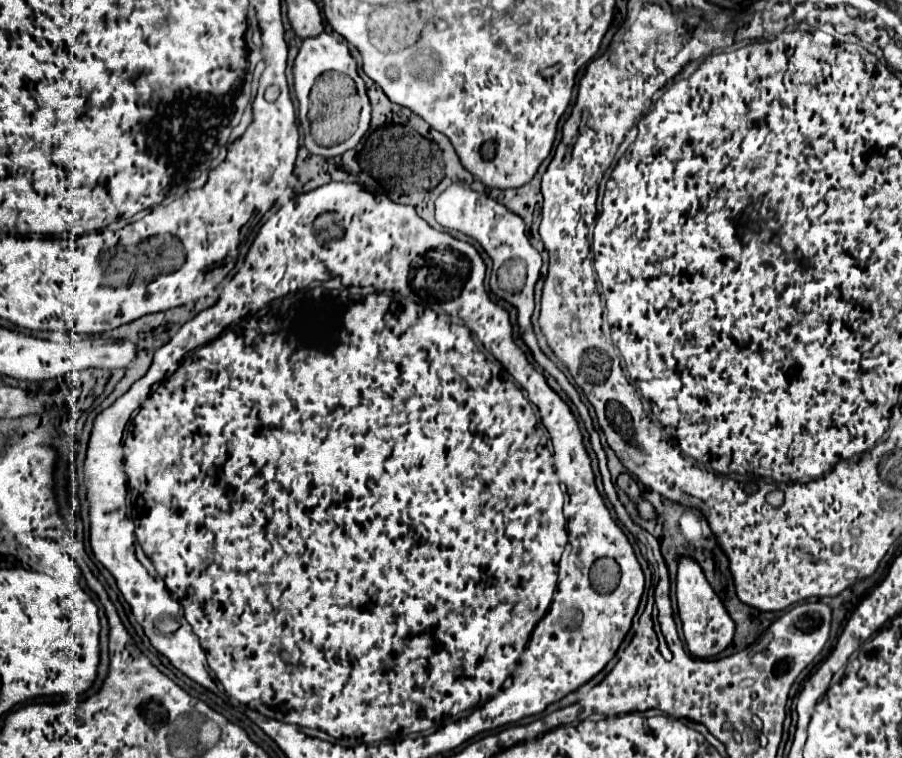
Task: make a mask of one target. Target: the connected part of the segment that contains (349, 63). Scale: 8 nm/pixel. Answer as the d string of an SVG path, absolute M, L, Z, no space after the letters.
M326 32L312 38L304 38L300 44L292 68L296 98L308 98L314 80L322 72L344 72L356 82L356 86L364 86L364 82L356 74L356 62L350 56L348 46Z

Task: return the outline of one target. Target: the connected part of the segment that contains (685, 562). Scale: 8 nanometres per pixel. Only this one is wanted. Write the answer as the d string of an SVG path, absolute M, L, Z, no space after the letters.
M678 556L676 564L678 564L676 598L678 598L678 614L680 614L680 620L682 620L682 626L684 626L686 646L698 658L716 656L732 642L736 624L728 616L722 600L716 596L716 592L708 584L700 564L696 564L694 558L690 558L690 556Z

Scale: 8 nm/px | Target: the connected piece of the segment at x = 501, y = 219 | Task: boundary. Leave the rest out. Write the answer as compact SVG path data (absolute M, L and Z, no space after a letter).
M460 184L448 186L448 188L438 196L438 200L436 200L436 220L438 220L444 228L458 230L458 232L474 238L476 242L480 242L482 248L488 252L488 256L494 260L494 270L498 270L498 268L500 268L506 260L510 260L510 258L520 258L520 260L526 262L526 268L528 268L528 278L526 278L526 308L516 308L516 312L518 312L518 334L520 334L520 338L524 340L524 344L530 348L534 360L536 360L550 376L556 378L556 382L560 384L560 388L562 388L568 395L570 401L576 406L576 410L578 410L578 414L580 414L580 418L582 418L582 422L584 422L584 426L586 426L586 430L588 430L588 434L590 434L590 444L592 444L592 448L594 452L596 452L598 466L600 466L600 472L602 472L604 492L606 492L610 504L614 506L618 520L630 530L630 534L638 536L638 534L642 532L642 528L636 526L636 524L630 520L628 512L624 510L624 506L620 504L620 500L618 500L618 496L616 496L616 488L614 488L614 484L612 484L612 480L610 480L610 472L608 472L608 466L606 466L606 454L604 454L604 450L602 450L602 446L600 446L600 442L598 442L598 432L596 432L594 426L592 426L592 418L590 418L590 414L588 414L588 408L586 408L581 401L577 388L540 352L540 348L538 348L538 344L536 344L536 336L534 336L534 332L532 332L530 316L532 316L532 312L534 312L534 284L536 284L536 280L538 280L538 276L540 276L542 258L540 258L540 254L532 248L532 244L528 242L528 236L526 236L526 230L524 230L524 220L522 220L518 214L510 212L504 204L492 200L490 196L478 194L478 192L470 190L468 186L460 186Z

